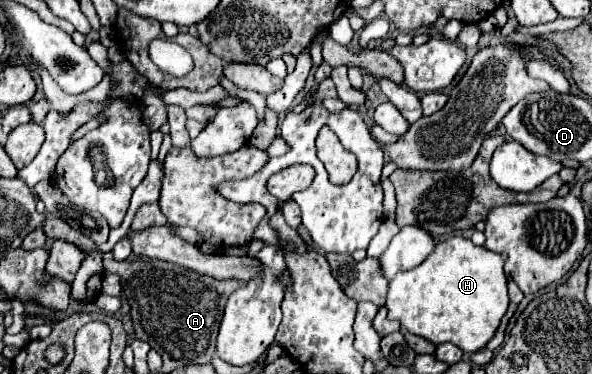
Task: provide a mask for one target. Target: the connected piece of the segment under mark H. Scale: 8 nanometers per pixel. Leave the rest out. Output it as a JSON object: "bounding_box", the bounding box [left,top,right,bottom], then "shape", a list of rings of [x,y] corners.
{"bounding_box":[388,236,510,352],"shape":[[[462,236],[448,238],[420,266],[398,272],[390,280],[388,318],[398,320],[404,330],[432,344],[452,342],[464,352],[478,352],[492,340],[510,302],[502,268],[502,254],[474,246],[472,240]]]}

